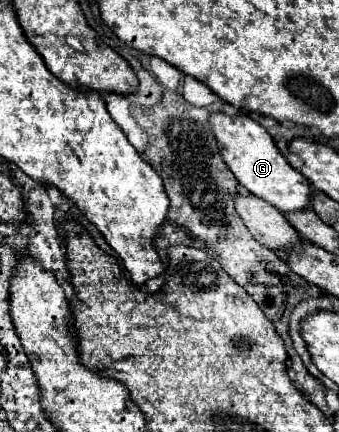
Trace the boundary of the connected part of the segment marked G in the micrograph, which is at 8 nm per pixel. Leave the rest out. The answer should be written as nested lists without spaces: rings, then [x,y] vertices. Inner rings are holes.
[[[213,112],[209,116],[209,124],[221,146],[219,152],[223,162],[233,172],[237,182],[243,184],[251,194],[263,198],[281,212],[295,212],[309,206],[311,190],[307,178],[289,166],[289,162],[277,150],[273,138],[263,126],[253,122],[247,114],[229,116],[225,112]]]

